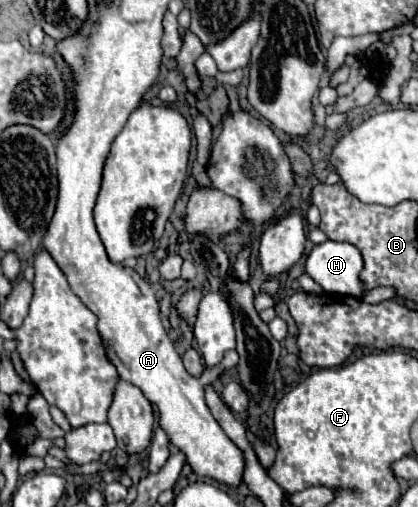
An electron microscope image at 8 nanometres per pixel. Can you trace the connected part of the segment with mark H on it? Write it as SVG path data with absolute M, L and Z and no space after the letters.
M326 241L316 245L306 261L306 273L328 293L362 297L368 293L360 283L364 259L350 243Z

